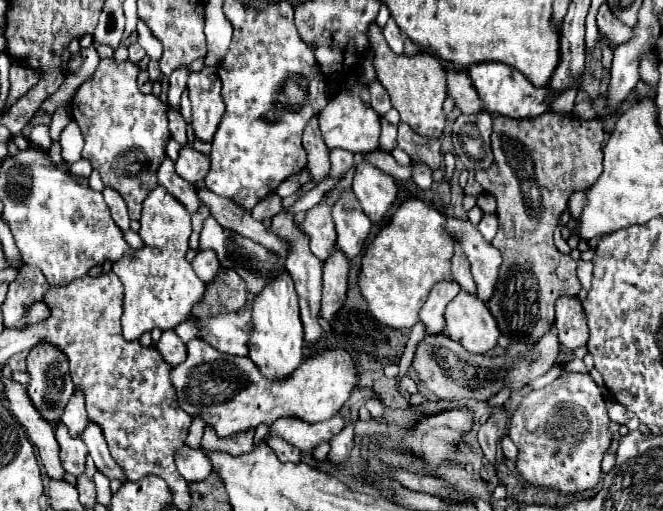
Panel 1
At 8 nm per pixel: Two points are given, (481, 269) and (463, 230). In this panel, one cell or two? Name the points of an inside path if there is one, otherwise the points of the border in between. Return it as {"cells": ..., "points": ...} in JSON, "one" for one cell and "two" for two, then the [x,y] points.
{"cells":"one","points":[[482,247]]}

